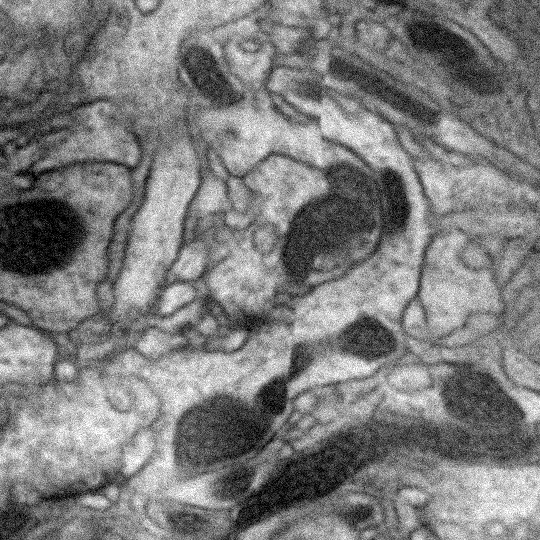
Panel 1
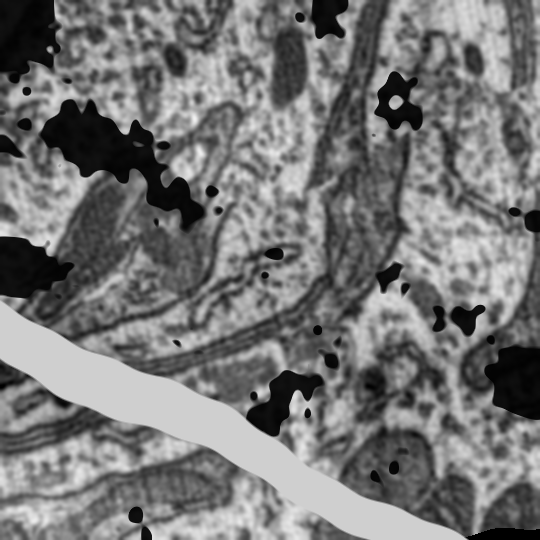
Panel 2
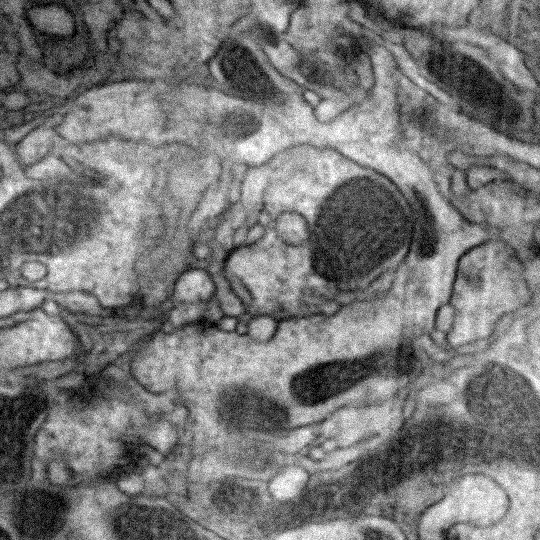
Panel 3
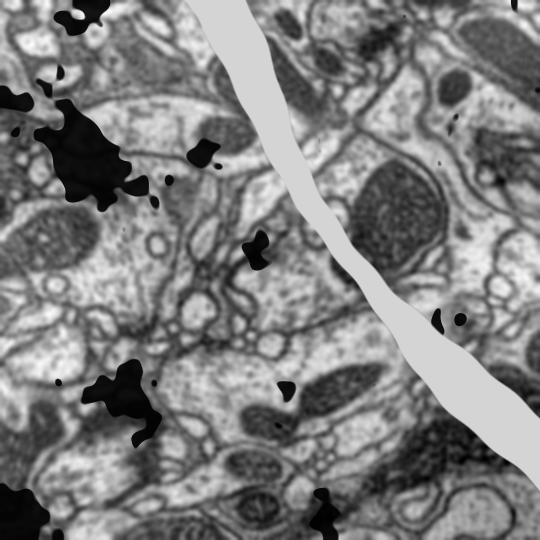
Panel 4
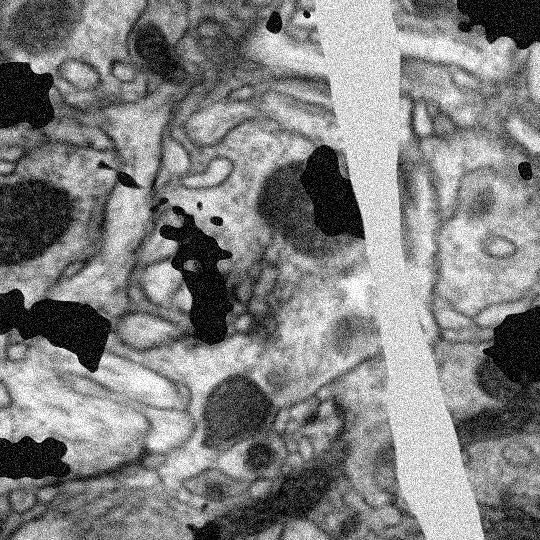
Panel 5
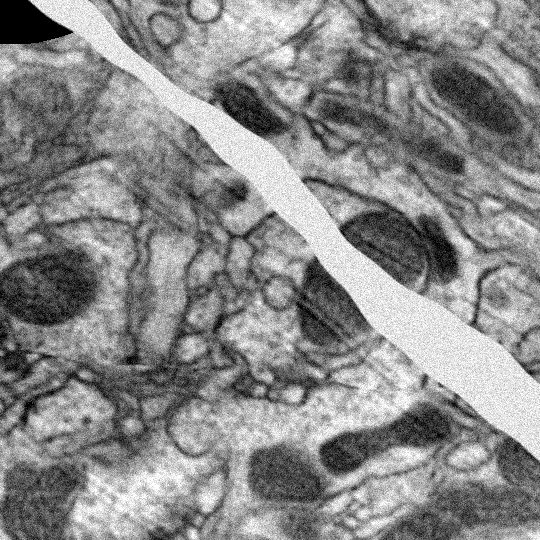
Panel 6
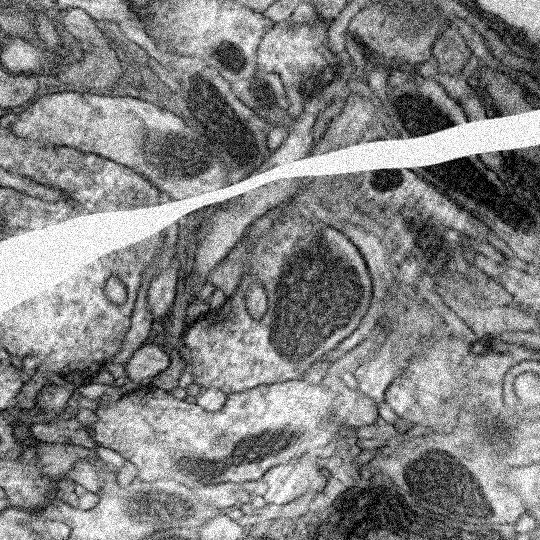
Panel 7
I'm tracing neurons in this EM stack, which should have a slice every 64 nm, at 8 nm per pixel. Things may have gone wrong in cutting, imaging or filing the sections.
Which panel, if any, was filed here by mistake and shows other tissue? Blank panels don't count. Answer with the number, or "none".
2

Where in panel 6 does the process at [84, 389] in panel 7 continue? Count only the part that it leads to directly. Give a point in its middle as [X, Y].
[225, 378]

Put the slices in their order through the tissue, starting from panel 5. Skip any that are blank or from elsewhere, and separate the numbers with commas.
5, 1, 6, 3, 4, 7

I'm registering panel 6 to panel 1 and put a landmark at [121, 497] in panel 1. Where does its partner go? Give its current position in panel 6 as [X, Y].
[202, 537]

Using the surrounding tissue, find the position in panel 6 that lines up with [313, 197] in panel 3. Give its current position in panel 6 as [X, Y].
[302, 259]

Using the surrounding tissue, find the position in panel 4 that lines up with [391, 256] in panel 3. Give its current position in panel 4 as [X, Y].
[429, 240]

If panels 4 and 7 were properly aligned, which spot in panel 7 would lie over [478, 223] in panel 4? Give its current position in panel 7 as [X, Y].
[402, 315]

